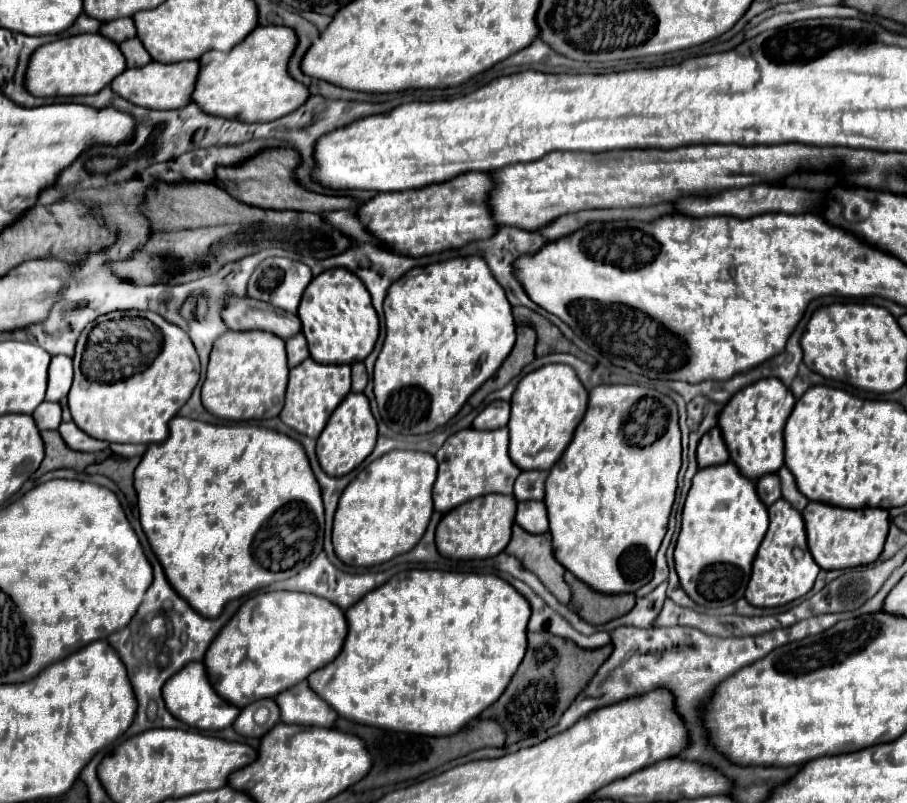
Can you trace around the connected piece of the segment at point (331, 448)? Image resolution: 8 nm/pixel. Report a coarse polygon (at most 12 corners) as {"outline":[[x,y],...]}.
{"outline":[[349,393],[317,439],[327,475],[359,467],[377,441],[363,393]]}

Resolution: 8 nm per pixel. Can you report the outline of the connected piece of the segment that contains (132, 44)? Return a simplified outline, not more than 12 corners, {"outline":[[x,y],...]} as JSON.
{"outline":[[137,37],[119,43],[127,67],[143,67],[151,61]]}

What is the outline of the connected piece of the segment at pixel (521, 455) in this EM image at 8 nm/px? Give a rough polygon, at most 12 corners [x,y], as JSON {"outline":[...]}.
{"outline":[[569,365],[525,375],[511,397],[509,457],[551,469],[583,419]]}

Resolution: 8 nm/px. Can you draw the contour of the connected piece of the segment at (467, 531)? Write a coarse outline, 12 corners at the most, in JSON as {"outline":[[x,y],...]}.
{"outline":[[485,495],[443,515],[449,559],[489,559],[509,539],[513,495]]}

